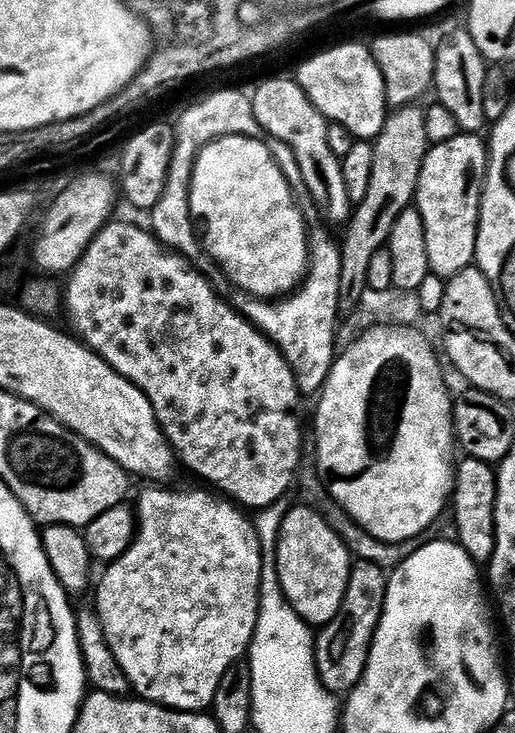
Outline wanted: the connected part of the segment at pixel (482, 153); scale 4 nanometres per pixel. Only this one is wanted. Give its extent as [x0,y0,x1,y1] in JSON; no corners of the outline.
[415,134,490,278]

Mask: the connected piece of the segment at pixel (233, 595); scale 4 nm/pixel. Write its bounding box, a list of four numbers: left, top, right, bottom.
[96,486,266,713]

